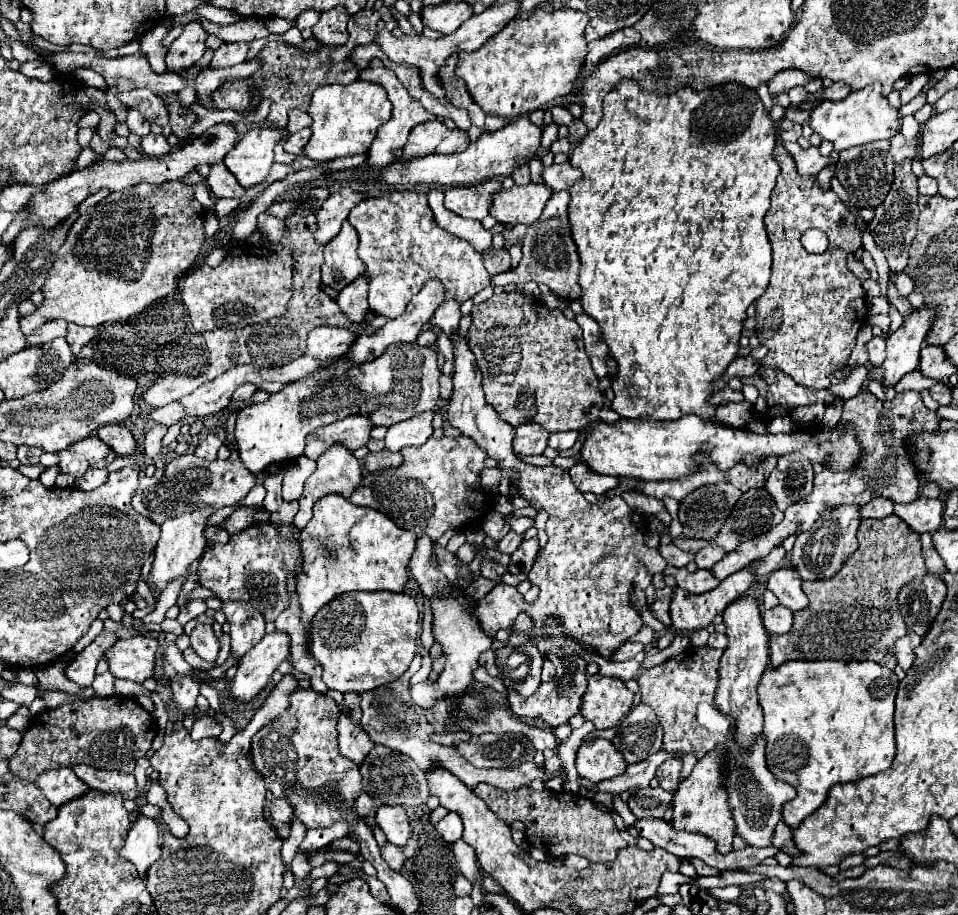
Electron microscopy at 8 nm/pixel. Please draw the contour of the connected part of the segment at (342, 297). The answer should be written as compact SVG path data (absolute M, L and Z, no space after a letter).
M365 276L353 280L349 286L345 286L339 292L337 304L345 312L345 316L349 318L349 322L363 322L365 314L369 312L369 304L367 304L365 294L367 294Z

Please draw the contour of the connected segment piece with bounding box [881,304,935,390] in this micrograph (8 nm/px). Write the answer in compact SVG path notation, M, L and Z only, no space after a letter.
M925 304L909 314L901 328L897 328L889 338L887 338L887 360L883 362L883 390L895 386L901 376L907 372L917 370L919 366L919 350L923 344L923 338L927 330L931 328L935 318L935 310L927 308Z

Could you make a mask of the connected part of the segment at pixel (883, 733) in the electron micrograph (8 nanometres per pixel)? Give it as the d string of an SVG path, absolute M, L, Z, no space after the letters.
M793 660L787 664L781 664L775 670L765 670L765 674L759 680L757 686L757 694L759 694L759 704L763 706L765 712L765 726L763 726L763 738L767 742L765 746L765 758L767 758L767 768L769 772L773 772L779 780L789 782L791 786L795 786L797 796L793 798L793 802L787 802L783 806L783 820L791 826L797 828L809 814L813 814L819 806L825 804L825 798L829 796L829 790L835 784L841 782L857 782L861 778L873 776L877 772L883 772L891 766L893 758L895 758L895 728L893 728L893 710L895 710L895 694L897 694L897 686L899 680L895 676L895 672L879 666L877 662L833 662L833 660L815 660L815 662L807 662L807 660Z

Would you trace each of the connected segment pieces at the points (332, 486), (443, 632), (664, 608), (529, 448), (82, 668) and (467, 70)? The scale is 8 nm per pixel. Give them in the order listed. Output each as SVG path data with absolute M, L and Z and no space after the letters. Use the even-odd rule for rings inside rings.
M337 442L333 448L329 448L317 460L317 470L305 482L303 496L299 498L299 506L301 508L299 508L297 516L295 516L297 528L303 528L311 520L311 510L313 510L315 502L319 502L319 498L325 498L327 494L341 494L341 496L349 498L357 490L357 486L361 486L361 482L363 482L363 466L361 466L361 462L353 456L353 452L347 446Z
M449 582L449 594L433 594L429 604L431 604L431 614L433 614L433 638L435 642L441 644L443 648L443 656L445 656L445 668L441 670L439 678L435 682L425 680L419 682L411 688L411 698L415 704L421 704L421 708L433 708L437 702L447 702L449 706L457 704L459 700L473 696L475 694L475 678L473 678L473 670L479 668L479 656L487 650L493 648L493 638L489 634L485 634L485 630L479 624L477 618L477 600L467 596L463 590L457 588L457 584ZM459 596L465 598L465 604L459 602Z
M665 586L659 592L659 598L653 602L651 612L655 614L655 618L659 618L663 624L671 626L671 616L669 616L669 604L671 604L671 596L673 596L673 586Z
M521 424L515 430L515 440L513 440L513 450L521 456L531 456L531 454L543 454L547 448L549 432L543 426L537 424Z
M105 620L105 630L83 650L75 656L75 660L67 666L65 674L69 680L77 682L79 686L91 686L95 678L95 668L97 662L103 658L103 652L113 644L115 632L121 628L121 622Z
M545 6L529 14L521 14L499 34L489 38L489 42L485 42L479 50L461 52L455 76L467 84L473 102L485 114L509 120L531 114L533 110L539 110L555 98L571 92L587 54L587 42L583 38L587 22L587 14L571 8L551 10Z

